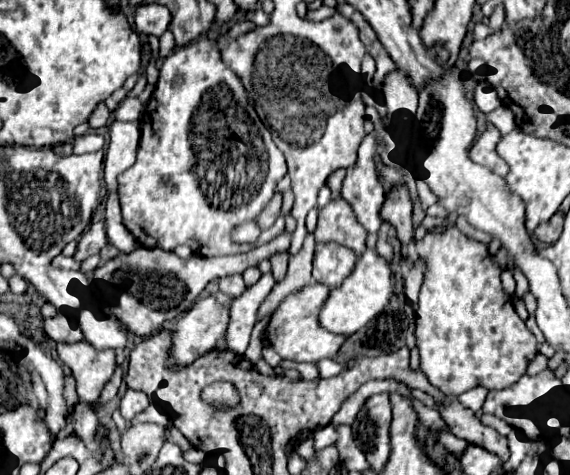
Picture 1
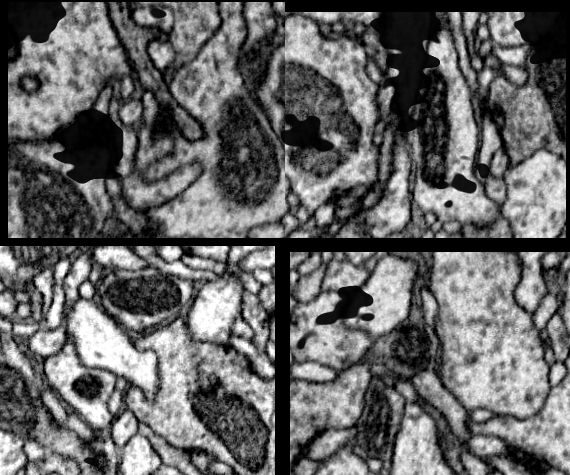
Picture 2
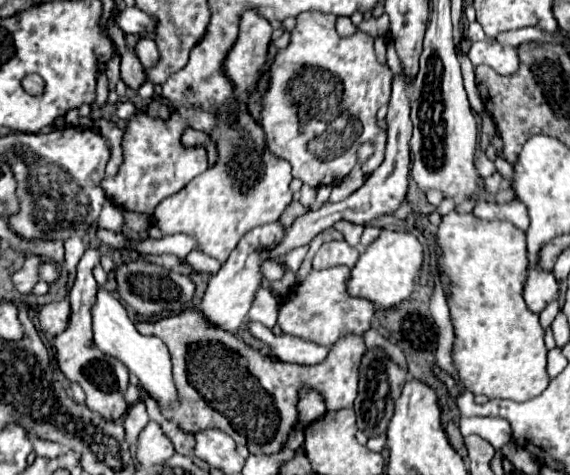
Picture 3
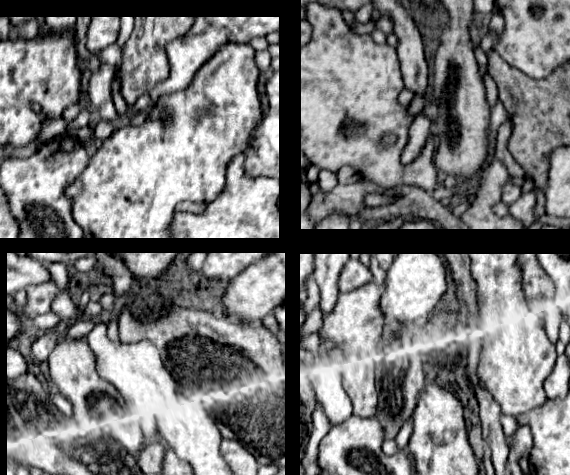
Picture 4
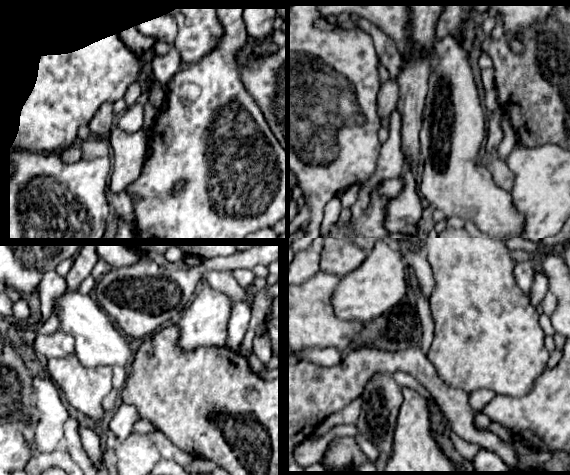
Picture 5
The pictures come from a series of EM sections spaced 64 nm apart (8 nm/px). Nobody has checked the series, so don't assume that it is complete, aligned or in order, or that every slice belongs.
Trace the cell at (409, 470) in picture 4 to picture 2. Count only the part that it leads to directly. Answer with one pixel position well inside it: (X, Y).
(343, 474)

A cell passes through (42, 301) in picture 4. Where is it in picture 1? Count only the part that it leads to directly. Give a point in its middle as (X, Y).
(0, 286)

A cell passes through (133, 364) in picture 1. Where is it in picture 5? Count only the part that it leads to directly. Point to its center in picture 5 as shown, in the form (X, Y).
(205, 401)

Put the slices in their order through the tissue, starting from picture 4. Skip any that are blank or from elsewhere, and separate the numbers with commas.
4, 3, 2, 5, 1

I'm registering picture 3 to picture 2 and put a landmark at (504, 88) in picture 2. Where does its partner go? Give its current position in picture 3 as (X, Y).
(492, 73)

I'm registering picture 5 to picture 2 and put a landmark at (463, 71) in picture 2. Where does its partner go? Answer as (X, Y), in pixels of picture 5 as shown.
(472, 64)

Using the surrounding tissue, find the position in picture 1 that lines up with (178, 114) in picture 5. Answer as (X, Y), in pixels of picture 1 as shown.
(172, 99)

